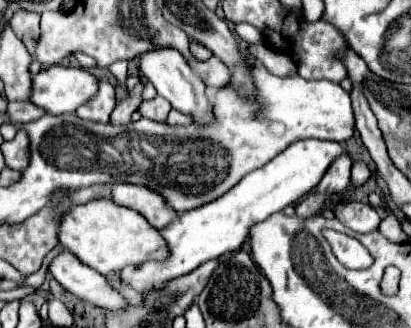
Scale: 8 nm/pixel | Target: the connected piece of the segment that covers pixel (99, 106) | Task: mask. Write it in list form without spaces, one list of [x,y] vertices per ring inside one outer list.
[[[99,81],[99,93],[87,105],[77,109],[77,117],[95,121],[95,123],[109,123],[109,115],[115,109],[115,89],[107,81]]]

